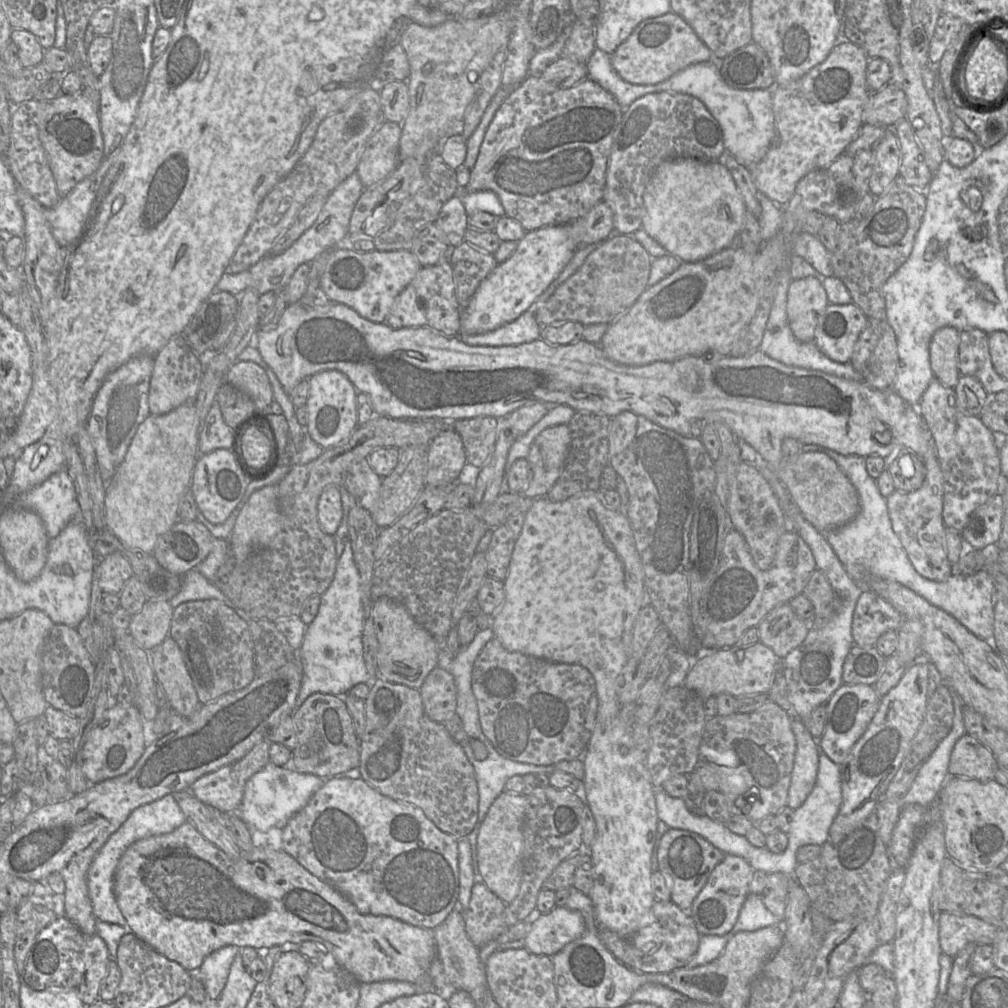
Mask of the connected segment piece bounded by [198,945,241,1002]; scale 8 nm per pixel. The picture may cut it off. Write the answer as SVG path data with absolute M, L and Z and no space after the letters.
M228 945L209 954L198 969L198 977L203 983L210 1002L215 1002L221 995L234 958L241 948Z

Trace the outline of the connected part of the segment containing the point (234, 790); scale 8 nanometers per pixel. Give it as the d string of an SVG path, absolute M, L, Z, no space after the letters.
M264 739L256 744L237 762L223 766L216 771L201 776L190 786L190 792L202 803L209 805L220 812L236 813L242 802L246 782L252 775L259 772L268 762L270 762L270 744L271 742Z

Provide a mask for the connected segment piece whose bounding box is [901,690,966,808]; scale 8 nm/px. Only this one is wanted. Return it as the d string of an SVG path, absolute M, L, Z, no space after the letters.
M951 690L951 696L954 708L951 730L920 767L910 788L901 798L901 808L908 804L934 804L942 785L950 776L948 764L953 746L966 733L963 722L965 704L955 691Z

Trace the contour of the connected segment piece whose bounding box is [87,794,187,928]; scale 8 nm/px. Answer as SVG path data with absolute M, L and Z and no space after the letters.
M171 794L132 811L126 821L108 838L99 850L88 870L88 892L93 913L98 920L128 928L127 921L118 906L113 889L114 874L121 856L134 842L146 837L170 833L186 821L185 815Z

